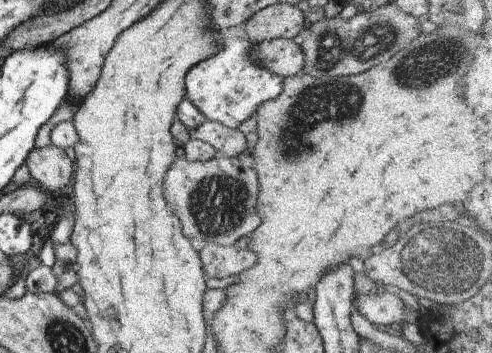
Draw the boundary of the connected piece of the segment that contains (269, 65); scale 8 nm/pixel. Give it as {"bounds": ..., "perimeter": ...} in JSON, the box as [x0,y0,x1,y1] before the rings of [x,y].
{"bounds":[251,39,304,78],"perimeter":[[[292,39],[256,41],[256,46],[252,46],[251,55],[258,66],[282,78],[302,73],[304,68],[304,52]]]}

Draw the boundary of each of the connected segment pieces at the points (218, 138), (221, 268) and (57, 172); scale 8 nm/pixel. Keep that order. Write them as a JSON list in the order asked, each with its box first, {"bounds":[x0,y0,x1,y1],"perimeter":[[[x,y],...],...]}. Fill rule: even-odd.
[{"bounds":[189,119,251,160],"perimeter":[[[208,119],[200,128],[189,130],[189,136],[190,139],[198,138],[208,142],[219,156],[239,157],[245,160],[251,151],[246,134],[239,129],[234,130]]]},{"bounds":[201,245,258,277],"perimeter":[[[207,245],[203,246],[201,260],[206,273],[214,277],[227,277],[242,274],[256,266],[258,256],[250,248],[246,251],[235,245]]]},{"bounds":[25,144,72,197],"perimeter":[[[54,144],[32,149],[25,163],[36,185],[52,197],[72,180],[72,160]]]}]

